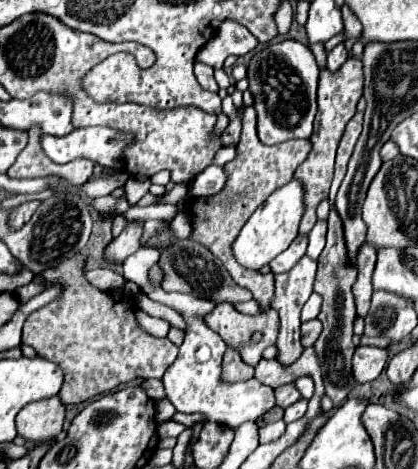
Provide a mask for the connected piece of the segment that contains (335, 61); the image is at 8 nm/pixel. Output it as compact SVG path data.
M345 43L335 45L335 47L327 53L327 67L329 67L329 71L337 71L337 69L347 61L347 55L349 55L349 51L345 49Z

